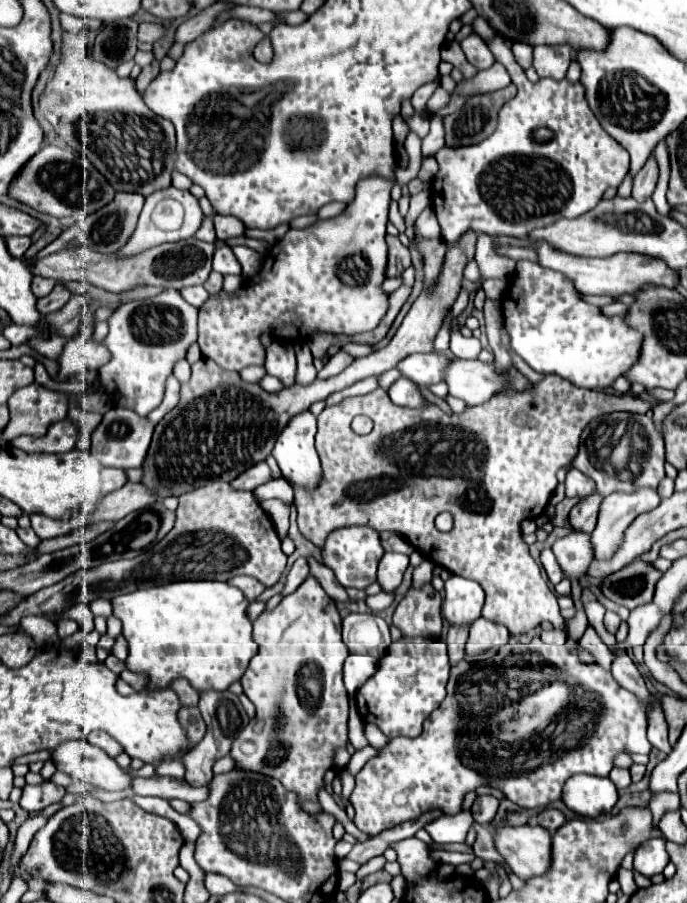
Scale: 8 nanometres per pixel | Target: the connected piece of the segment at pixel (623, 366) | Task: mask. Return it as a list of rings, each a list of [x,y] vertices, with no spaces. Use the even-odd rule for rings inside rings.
[[[517,261],[501,309],[503,309],[505,331],[509,335],[511,351],[519,355],[531,369],[545,375],[555,373],[571,381],[575,387],[587,387],[587,389],[611,387],[613,381],[621,377],[623,371],[629,371],[633,361],[637,361],[643,335],[637,329],[629,327],[623,321],[623,317],[607,317],[601,313],[599,307],[585,303],[581,299],[581,293],[573,287],[573,283],[569,283],[569,279],[559,275],[557,271],[541,267],[539,263]]]

